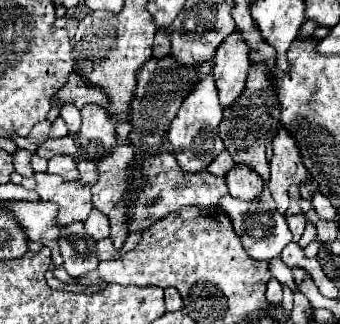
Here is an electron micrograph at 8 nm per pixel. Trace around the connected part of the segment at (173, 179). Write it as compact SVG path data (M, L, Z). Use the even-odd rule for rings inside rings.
M161 152L147 156L141 164L143 188L129 202L127 210L127 232L145 232L157 220L175 212L177 208L197 206L197 208L213 208L219 204L221 196L227 194L223 176L209 176L209 172L185 172L177 164L177 158L171 152Z

